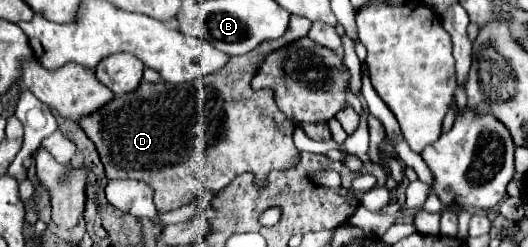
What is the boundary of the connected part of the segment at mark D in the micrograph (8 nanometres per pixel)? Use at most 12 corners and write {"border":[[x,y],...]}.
{"border":[[266,54],[202,82],[140,82],[80,118],[106,178],[158,212],[294,166],[294,122],[250,80]]}

